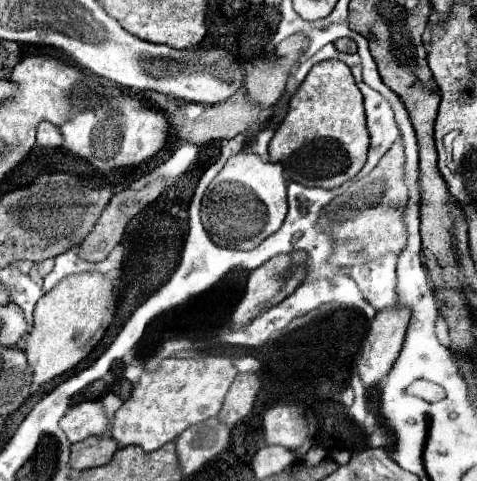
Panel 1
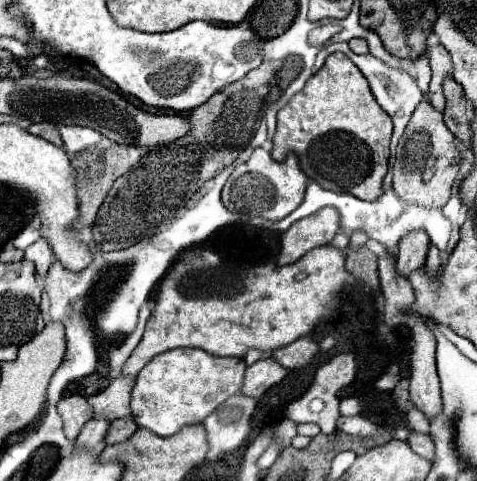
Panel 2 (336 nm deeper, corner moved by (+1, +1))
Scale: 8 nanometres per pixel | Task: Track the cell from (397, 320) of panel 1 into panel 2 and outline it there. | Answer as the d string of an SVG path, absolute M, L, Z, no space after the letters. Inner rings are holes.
M422 230L410 232L408 236L404 236L400 242L400 248L398 248L398 262L396 262L398 274L408 276L416 268L424 266L428 244L430 244L430 238Z

